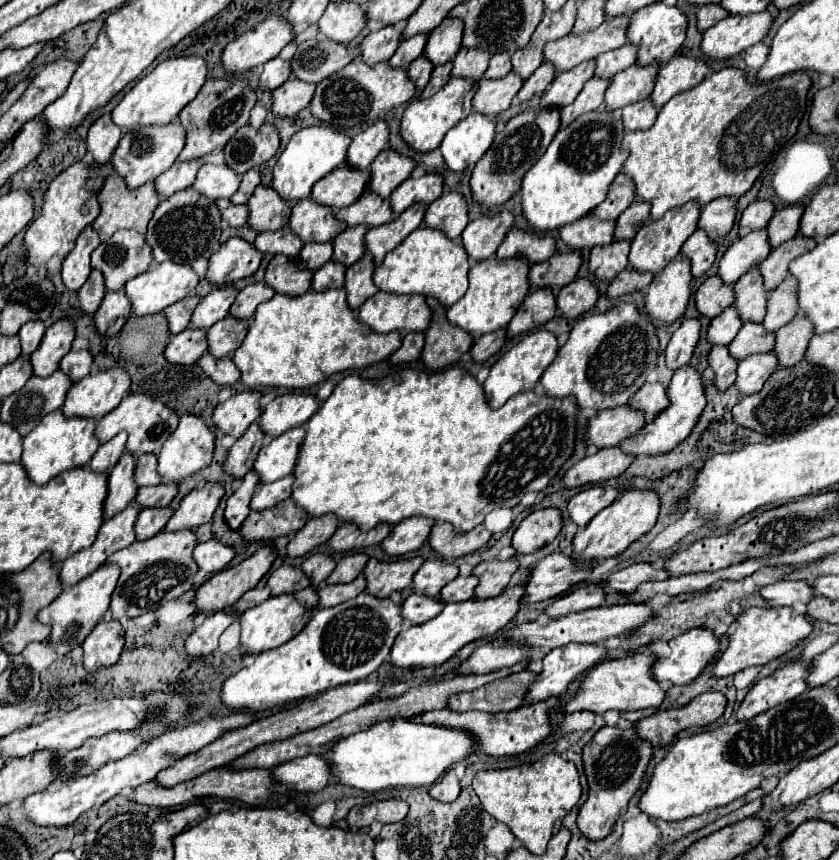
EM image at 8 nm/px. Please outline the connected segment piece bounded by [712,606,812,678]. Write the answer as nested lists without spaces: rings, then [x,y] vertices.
[[[752,608],[738,616],[736,630],[728,634],[728,648],[720,654],[712,668],[714,678],[732,676],[750,666],[764,666],[774,658],[796,648],[812,632],[812,622],[806,616],[792,616],[790,608]]]

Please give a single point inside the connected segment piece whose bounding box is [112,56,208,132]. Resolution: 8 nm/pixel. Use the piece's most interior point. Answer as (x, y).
(158, 98)

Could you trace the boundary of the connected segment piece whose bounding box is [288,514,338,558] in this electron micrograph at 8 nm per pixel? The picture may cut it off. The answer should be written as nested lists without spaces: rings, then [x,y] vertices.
[[[324,514],[322,518],[310,518],[302,530],[288,544],[288,556],[306,556],[310,550],[328,542],[338,528],[338,518],[334,514]]]

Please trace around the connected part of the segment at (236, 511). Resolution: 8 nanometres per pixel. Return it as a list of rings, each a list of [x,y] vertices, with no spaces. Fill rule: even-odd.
[[[250,470],[244,476],[240,488],[228,498],[224,516],[226,516],[228,526],[232,526],[234,530],[238,530],[242,526],[242,522],[246,520],[246,516],[250,514],[250,498],[254,496],[258,484],[260,484],[260,476],[254,470]]]

